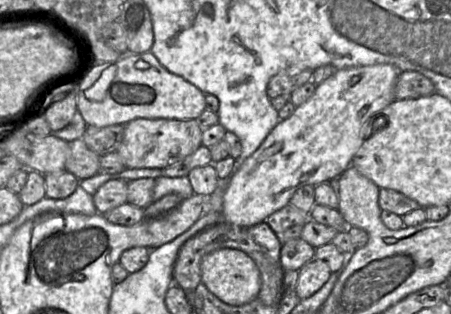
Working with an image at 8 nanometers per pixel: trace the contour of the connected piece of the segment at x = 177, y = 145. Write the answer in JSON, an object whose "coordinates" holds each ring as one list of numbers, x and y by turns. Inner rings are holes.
{"coordinates":[[138,118,125,125,117,152,128,169,164,169,195,152,202,145,202,131,197,119]]}

